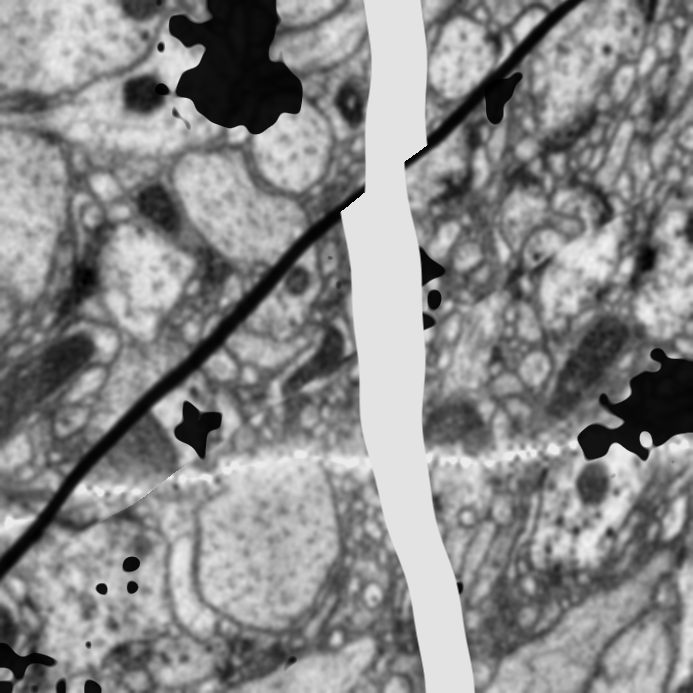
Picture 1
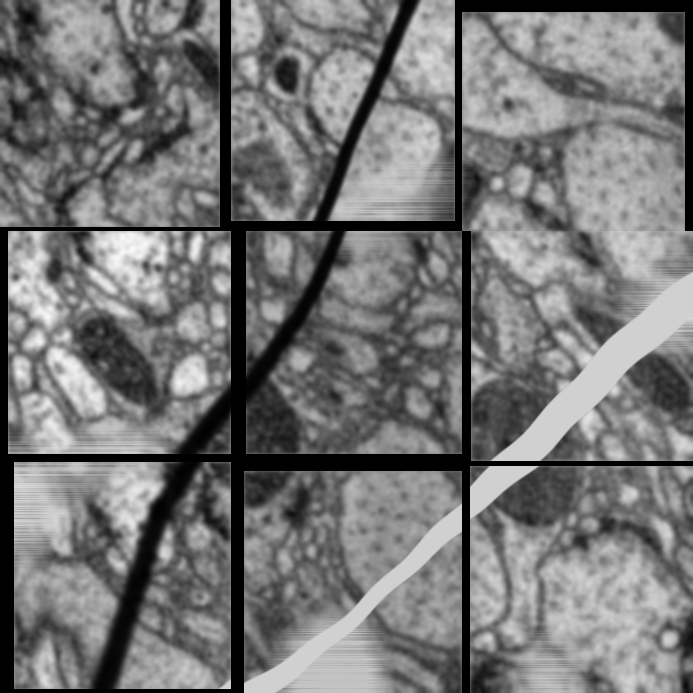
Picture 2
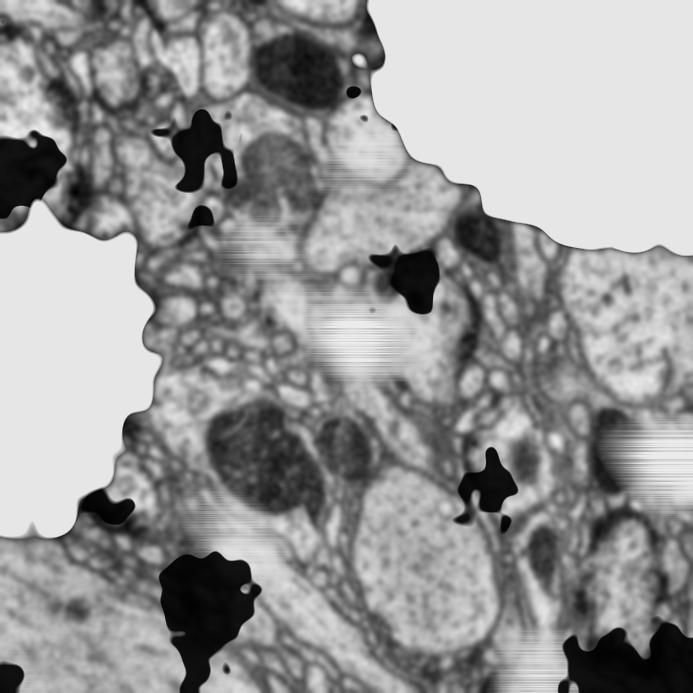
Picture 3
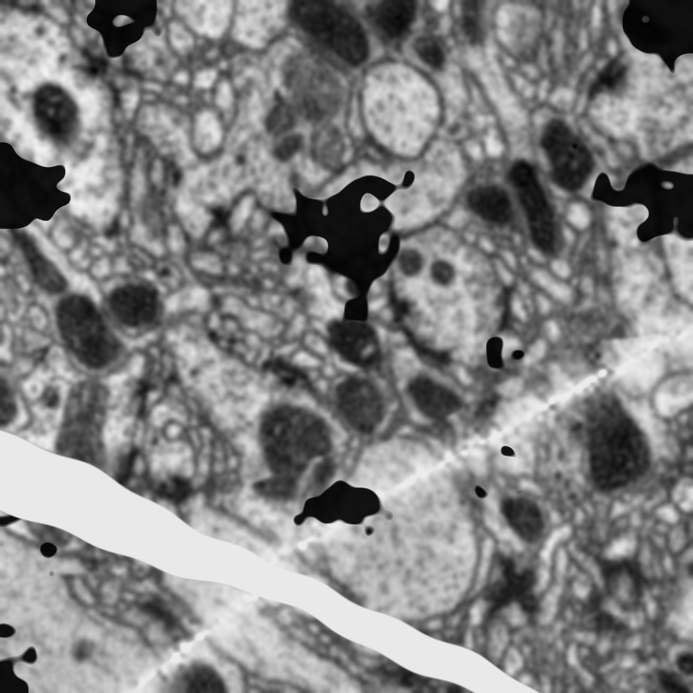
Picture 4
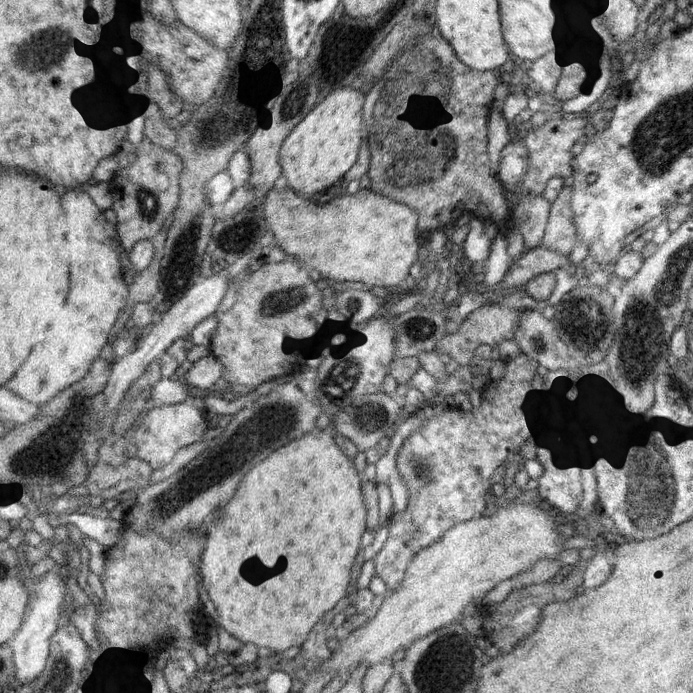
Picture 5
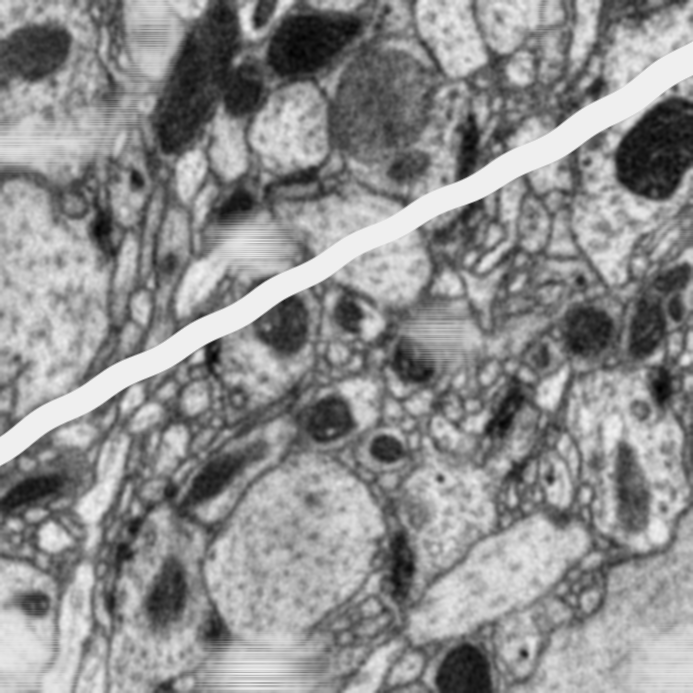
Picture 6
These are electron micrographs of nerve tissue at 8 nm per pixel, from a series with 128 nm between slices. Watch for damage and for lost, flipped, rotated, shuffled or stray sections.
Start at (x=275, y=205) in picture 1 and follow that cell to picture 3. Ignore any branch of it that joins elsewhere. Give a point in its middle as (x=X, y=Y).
(x=362, y=224)

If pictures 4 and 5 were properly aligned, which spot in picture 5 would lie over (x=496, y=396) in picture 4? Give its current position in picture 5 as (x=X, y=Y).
(x=205, y=400)

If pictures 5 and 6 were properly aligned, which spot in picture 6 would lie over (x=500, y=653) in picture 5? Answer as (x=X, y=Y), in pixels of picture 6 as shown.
(x=514, y=673)

